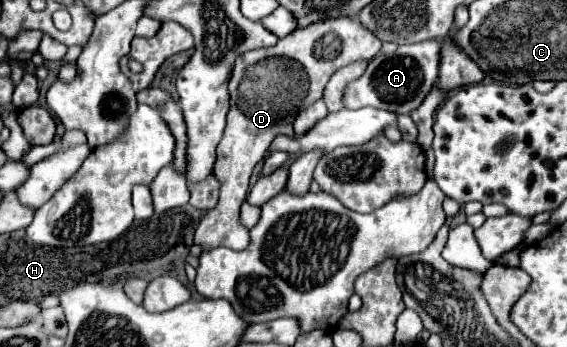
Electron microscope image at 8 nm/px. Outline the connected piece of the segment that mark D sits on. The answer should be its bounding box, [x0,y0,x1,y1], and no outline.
[194,19,382,251]

